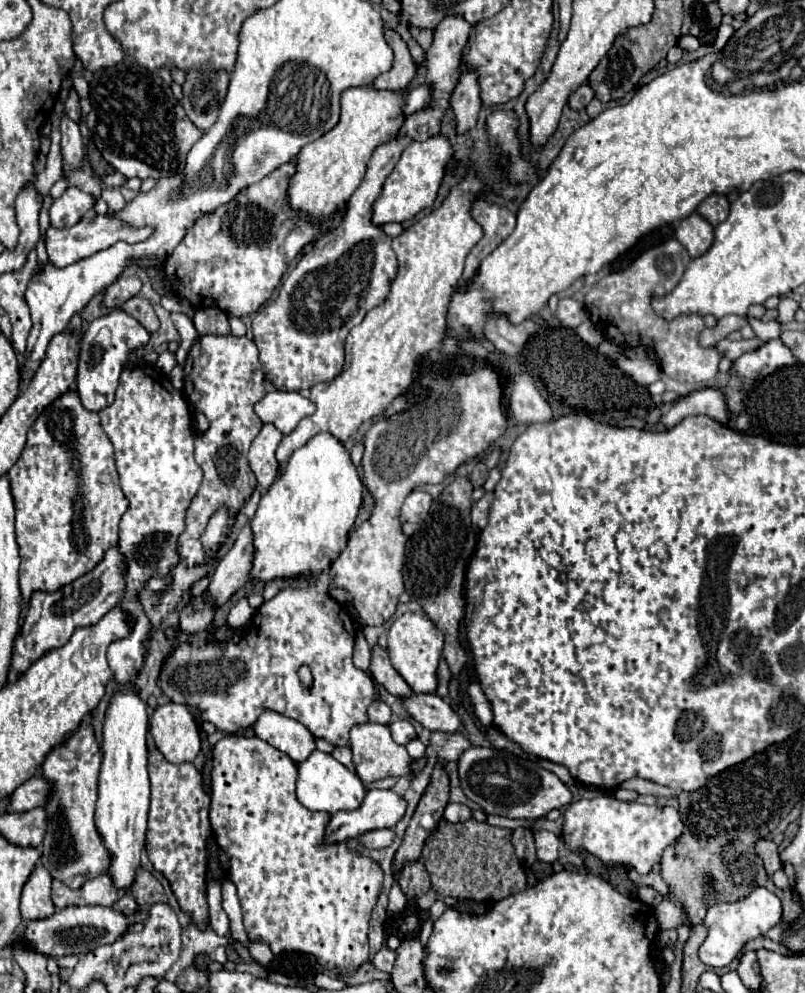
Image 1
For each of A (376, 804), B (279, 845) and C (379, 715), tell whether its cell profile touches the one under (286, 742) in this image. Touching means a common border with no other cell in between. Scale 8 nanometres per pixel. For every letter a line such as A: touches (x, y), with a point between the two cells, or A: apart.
A: apart
B: touches (274, 746)
C: apart

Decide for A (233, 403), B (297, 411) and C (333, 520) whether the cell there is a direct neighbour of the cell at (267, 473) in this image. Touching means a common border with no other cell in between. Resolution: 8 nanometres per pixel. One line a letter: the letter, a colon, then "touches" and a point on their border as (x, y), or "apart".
A: touches (248, 459)
B: touches (275, 426)
C: touches (273, 482)

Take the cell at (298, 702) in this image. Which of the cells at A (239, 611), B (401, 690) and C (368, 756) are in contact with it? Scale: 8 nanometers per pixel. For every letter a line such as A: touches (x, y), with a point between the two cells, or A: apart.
A: touches (251, 618)
B: touches (372, 678)
C: touches (351, 728)

